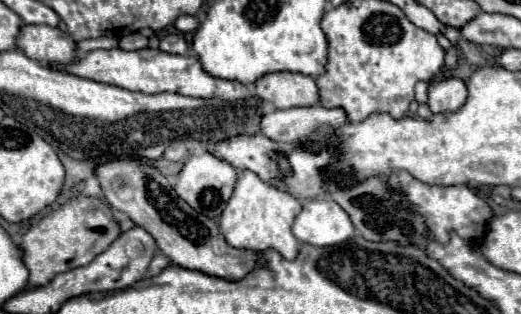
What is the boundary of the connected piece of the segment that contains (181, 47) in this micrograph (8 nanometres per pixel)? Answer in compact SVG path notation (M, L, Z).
M172 33L172 35L166 35L160 41L160 51L184 55L184 53L188 53L188 43L186 43L186 39L184 39L182 33Z

